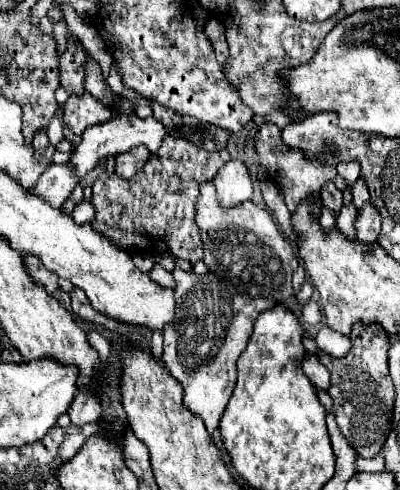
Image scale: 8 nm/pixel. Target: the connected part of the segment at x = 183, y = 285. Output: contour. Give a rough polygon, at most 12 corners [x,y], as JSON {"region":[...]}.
{"region":[[177,267],[163,361],[213,433],[275,301]]}

